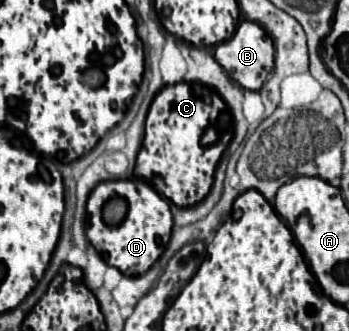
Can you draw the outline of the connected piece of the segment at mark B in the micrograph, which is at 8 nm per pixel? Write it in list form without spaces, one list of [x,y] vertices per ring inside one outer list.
[[[242,21],[238,25],[236,33],[228,41],[224,41],[216,47],[214,59],[228,73],[228,77],[232,81],[236,81],[242,89],[260,91],[260,87],[266,81],[266,73],[270,73],[274,67],[274,45],[272,45],[270,35],[266,35],[266,31],[258,23]]]

